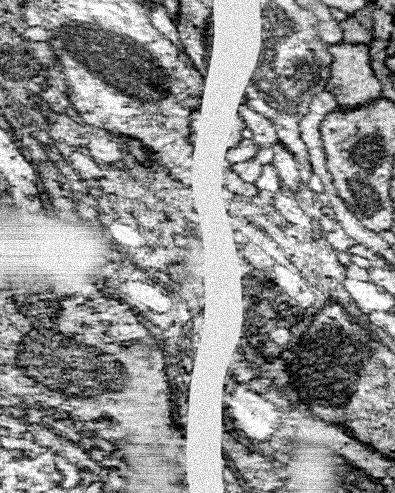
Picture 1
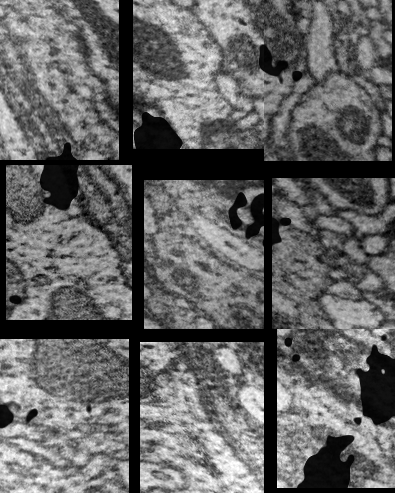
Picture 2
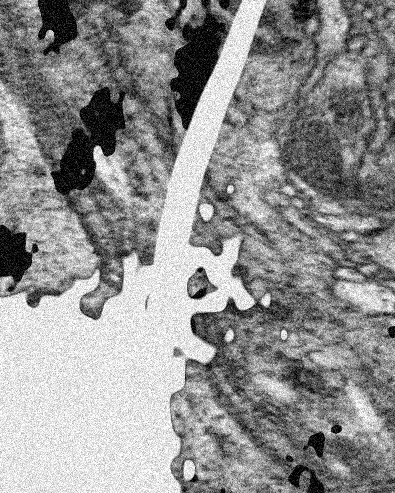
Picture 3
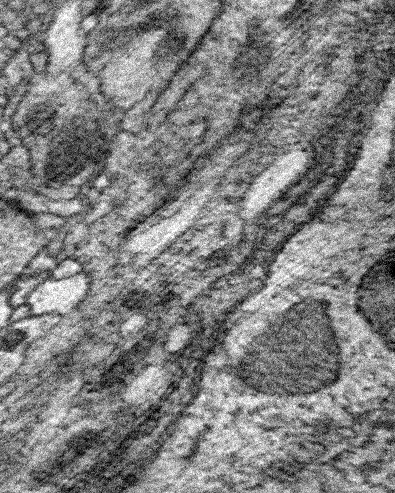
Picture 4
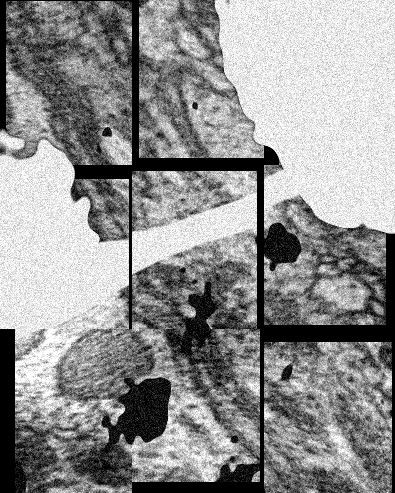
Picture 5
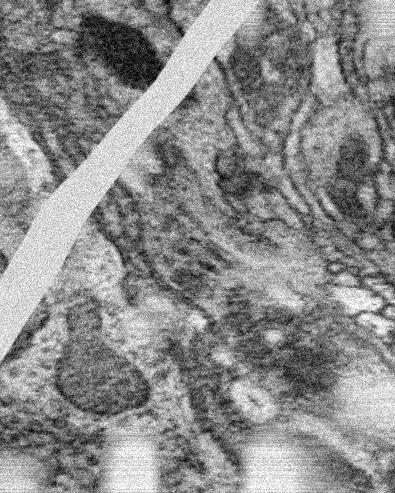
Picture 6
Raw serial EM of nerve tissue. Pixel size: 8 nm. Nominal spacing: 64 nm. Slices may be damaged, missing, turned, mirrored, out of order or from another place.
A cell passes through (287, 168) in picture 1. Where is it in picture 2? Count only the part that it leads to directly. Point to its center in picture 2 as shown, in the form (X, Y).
(284, 210)

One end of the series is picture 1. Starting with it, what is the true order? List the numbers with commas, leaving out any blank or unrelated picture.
1, 6, 2, 4, 3, 5

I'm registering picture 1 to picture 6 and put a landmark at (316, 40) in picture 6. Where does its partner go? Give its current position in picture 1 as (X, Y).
(342, 38)

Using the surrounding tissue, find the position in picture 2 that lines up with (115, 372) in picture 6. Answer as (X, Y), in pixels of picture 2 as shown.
(102, 365)

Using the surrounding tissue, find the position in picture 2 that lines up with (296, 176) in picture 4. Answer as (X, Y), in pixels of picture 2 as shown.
(109, 171)

